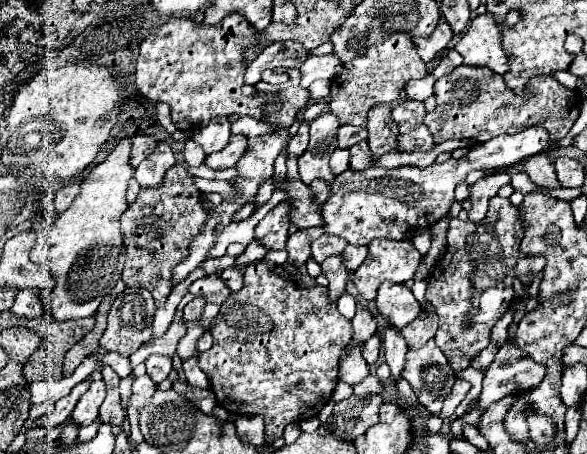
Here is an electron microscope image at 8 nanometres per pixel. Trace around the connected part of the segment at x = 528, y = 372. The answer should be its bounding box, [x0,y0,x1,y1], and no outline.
[449,341,545,437]

